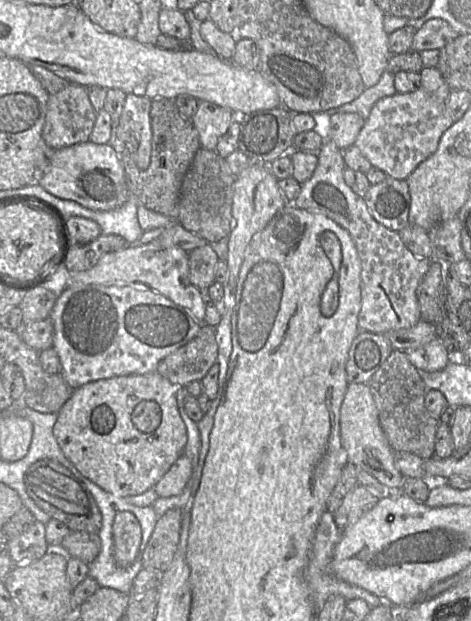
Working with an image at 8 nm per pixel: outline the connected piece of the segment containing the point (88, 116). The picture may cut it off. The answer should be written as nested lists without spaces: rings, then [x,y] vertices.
[[[70,83],[59,92],[49,95],[42,130],[43,141],[54,150],[89,141],[96,114],[87,89],[79,84]]]

